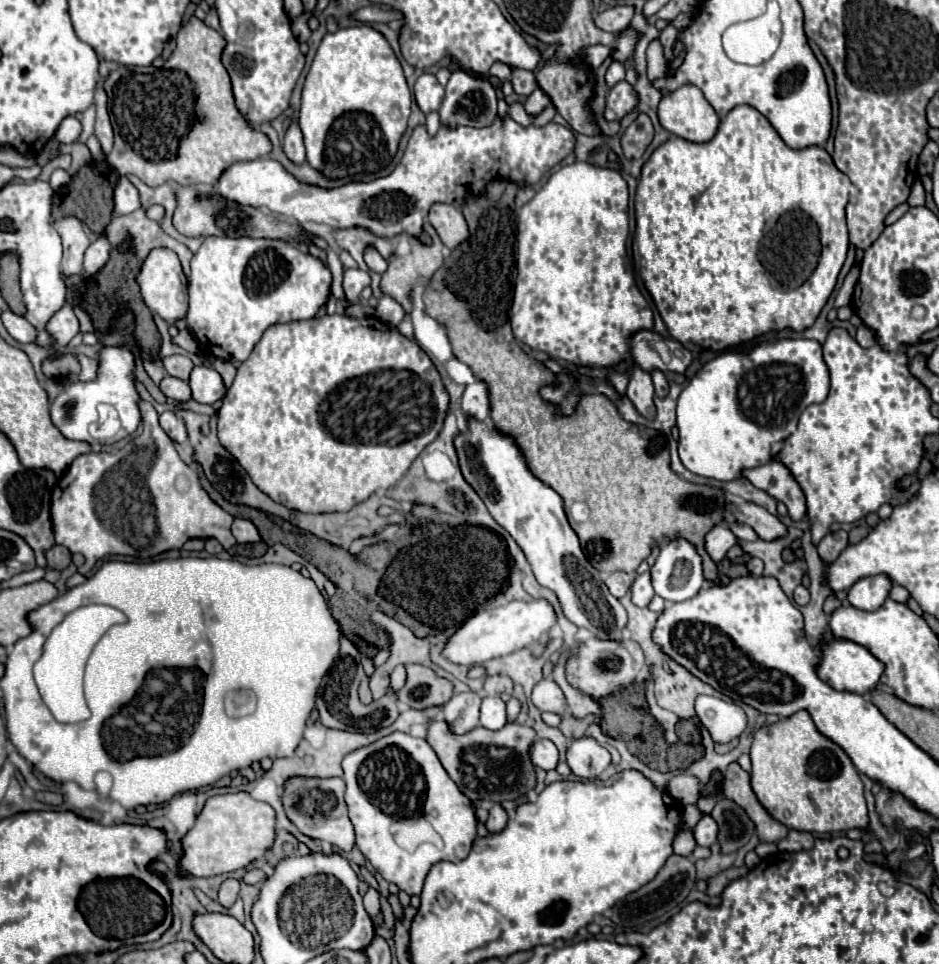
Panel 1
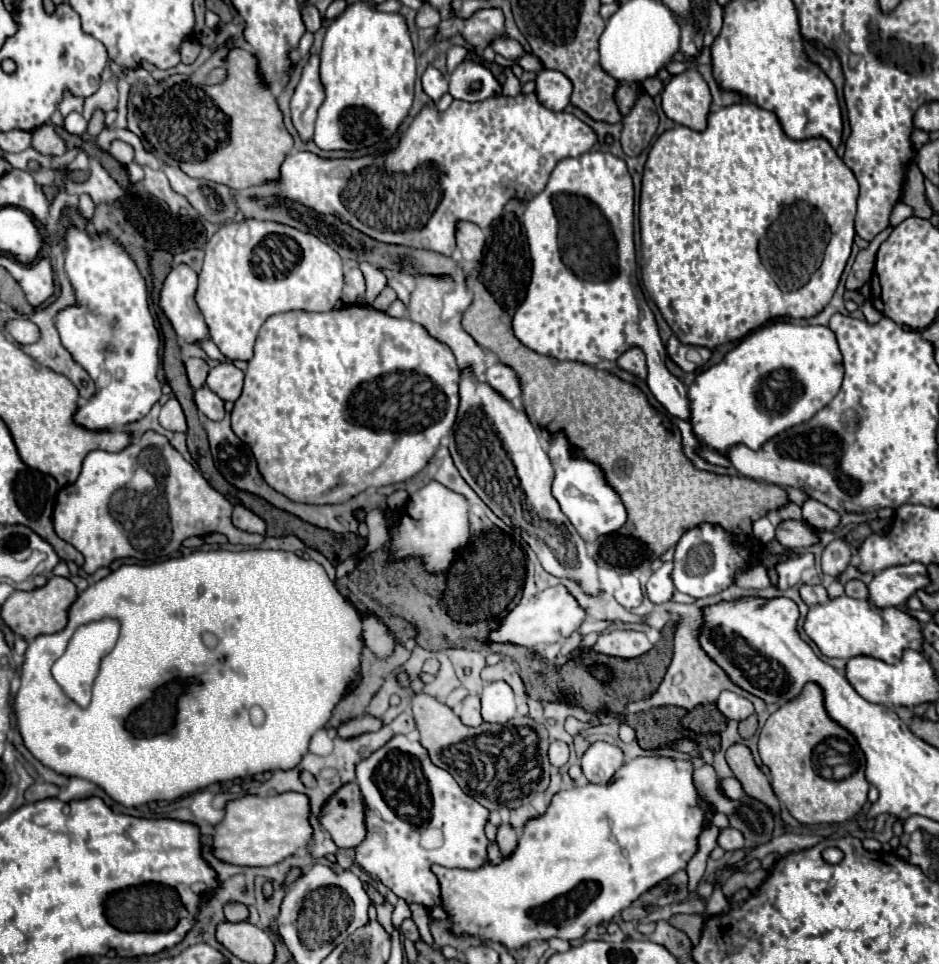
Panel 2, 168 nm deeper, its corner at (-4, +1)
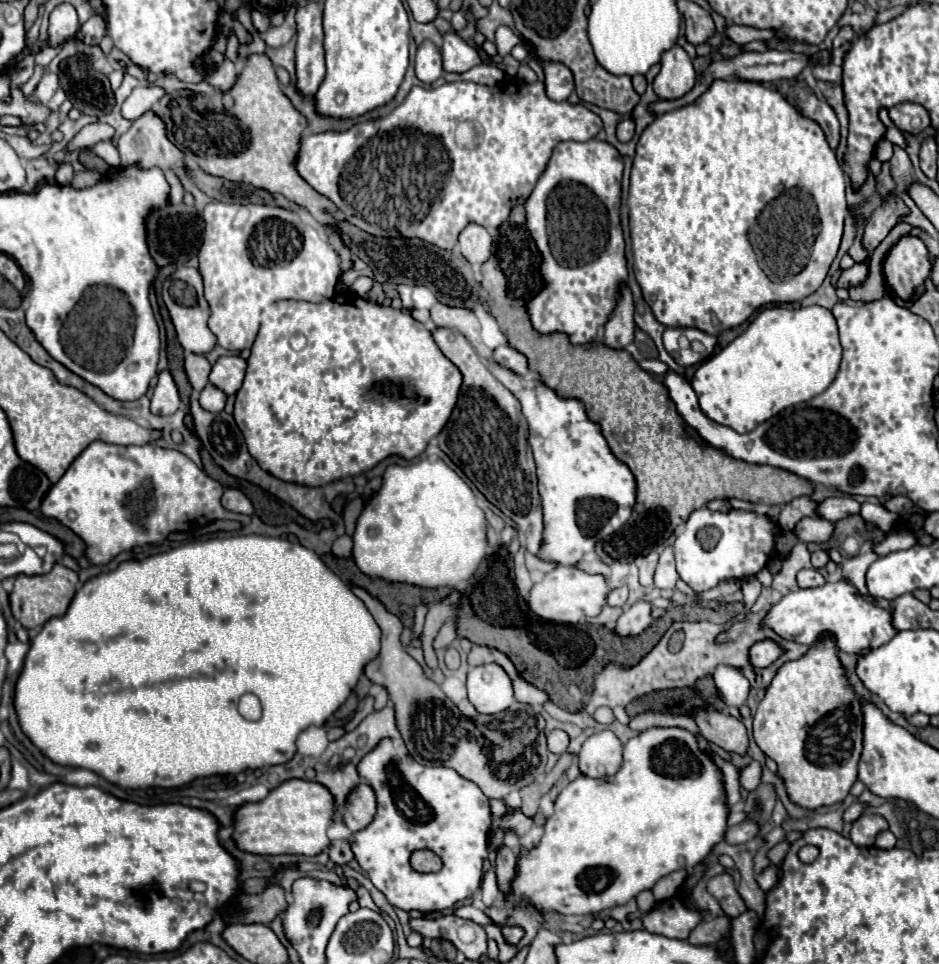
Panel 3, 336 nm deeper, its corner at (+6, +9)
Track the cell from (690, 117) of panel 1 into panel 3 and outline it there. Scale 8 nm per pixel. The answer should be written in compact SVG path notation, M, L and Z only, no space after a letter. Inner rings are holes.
M680 46L666 50L660 58L660 64L662 68L652 86L662 100L678 100L694 88L696 72L690 56Z

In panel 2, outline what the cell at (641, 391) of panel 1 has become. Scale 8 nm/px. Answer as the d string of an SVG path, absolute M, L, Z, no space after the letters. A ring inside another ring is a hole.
M634 346L634 348L628 348L618 360L616 360L616 366L626 370L626 372L632 372L640 378L646 378L646 358L644 358L644 352Z

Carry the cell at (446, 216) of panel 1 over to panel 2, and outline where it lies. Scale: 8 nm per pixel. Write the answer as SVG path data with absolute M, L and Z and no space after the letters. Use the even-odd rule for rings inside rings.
M460 222L458 230L456 230L456 244L458 244L458 250L462 252L464 260L478 262L482 258L486 236L480 226L470 224L470 222Z

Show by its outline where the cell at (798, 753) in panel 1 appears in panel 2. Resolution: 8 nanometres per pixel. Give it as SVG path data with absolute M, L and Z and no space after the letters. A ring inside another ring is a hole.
M816 682L804 684L802 692L782 704L760 730L758 752L762 762L772 770L772 788L788 812L802 824L834 824L854 818L868 800L868 780L864 776L864 754L848 730L836 724L824 708L824 692Z

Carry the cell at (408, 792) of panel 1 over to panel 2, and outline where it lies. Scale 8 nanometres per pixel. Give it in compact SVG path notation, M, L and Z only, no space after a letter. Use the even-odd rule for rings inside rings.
M394 736L358 764L356 782L366 800L368 828L366 840L356 846L356 862L398 898L424 908L442 906L440 884L430 870L432 864L466 870L488 864L488 838L484 834L488 808L466 796L446 770L430 764L418 742Z

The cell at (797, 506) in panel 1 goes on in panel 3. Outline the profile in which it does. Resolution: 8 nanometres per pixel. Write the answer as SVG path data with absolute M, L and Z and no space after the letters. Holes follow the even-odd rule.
M832 496L832 498L822 500L818 504L816 512L818 512L820 518L824 518L828 522L838 522L838 520L842 520L846 516L858 514L860 512L860 504L854 498L844 498L844 496L836 498L836 496Z

